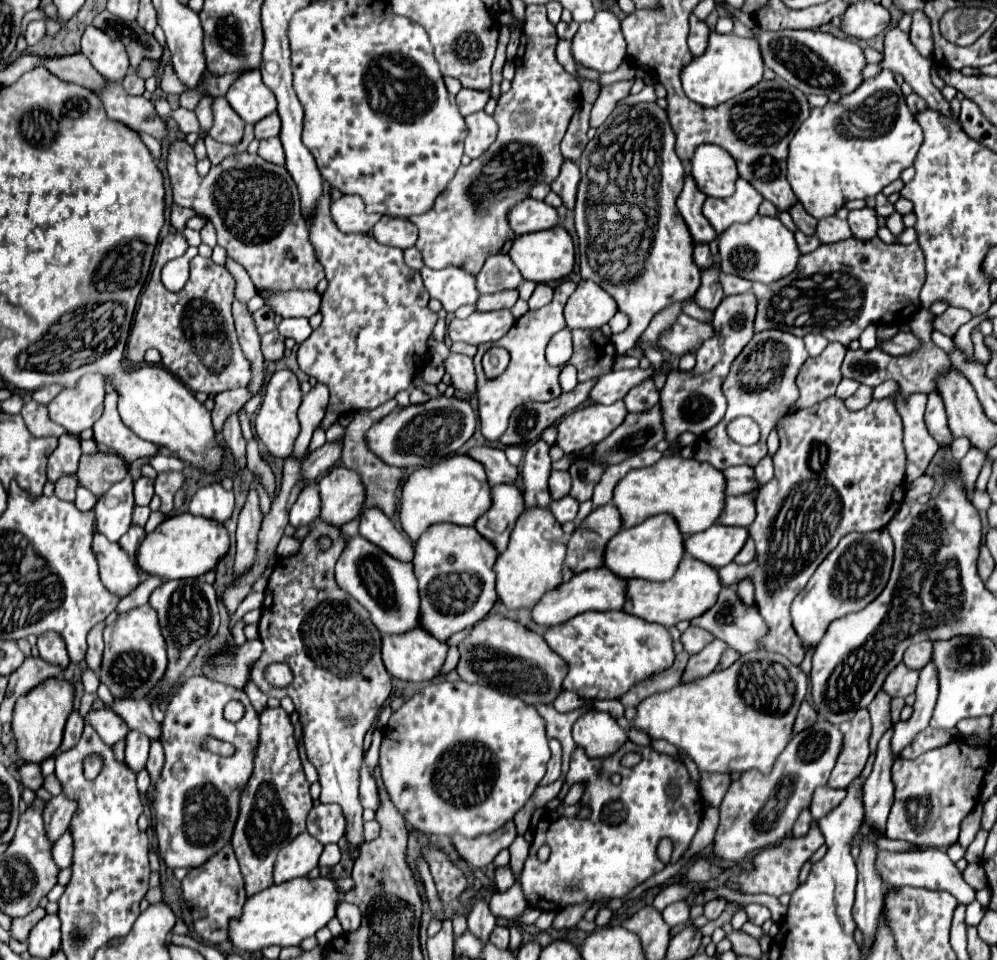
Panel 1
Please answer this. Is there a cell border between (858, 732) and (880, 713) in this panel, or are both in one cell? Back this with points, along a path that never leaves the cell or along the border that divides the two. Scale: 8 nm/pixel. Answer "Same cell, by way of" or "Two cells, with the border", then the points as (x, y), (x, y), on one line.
Two cells, with the border (870, 715), (872, 724)

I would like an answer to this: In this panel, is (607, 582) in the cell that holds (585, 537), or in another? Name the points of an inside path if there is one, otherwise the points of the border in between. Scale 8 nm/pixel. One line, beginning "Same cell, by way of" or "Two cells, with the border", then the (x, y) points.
Two cells, with the border (575, 573), (579, 574), (580, 572), (584, 572), (584, 570), (599, 568), (603, 565)

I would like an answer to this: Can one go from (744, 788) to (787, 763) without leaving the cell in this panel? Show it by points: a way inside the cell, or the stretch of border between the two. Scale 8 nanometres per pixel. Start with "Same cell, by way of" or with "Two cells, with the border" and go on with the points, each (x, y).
Same cell, by way of (757, 785)

